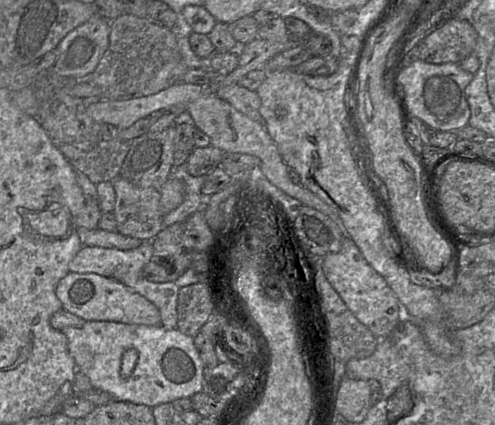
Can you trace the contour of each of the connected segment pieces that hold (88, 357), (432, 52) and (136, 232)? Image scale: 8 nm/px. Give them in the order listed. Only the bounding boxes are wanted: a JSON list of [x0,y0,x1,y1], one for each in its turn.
[[61,321,204,408],[417,18,477,63],[113,176,164,241]]

